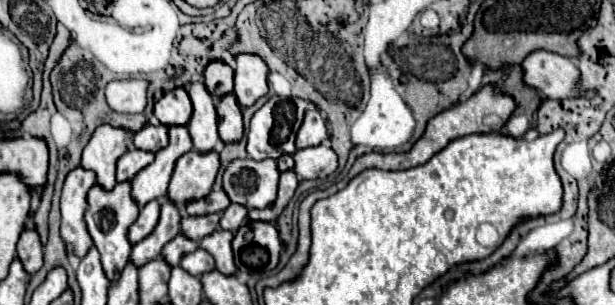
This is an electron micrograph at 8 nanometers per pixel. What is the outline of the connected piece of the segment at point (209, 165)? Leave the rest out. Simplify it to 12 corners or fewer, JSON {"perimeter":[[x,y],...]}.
{"perimeter":[[194,151],[178,161],[168,199],[178,207],[212,191],[220,161]]}

